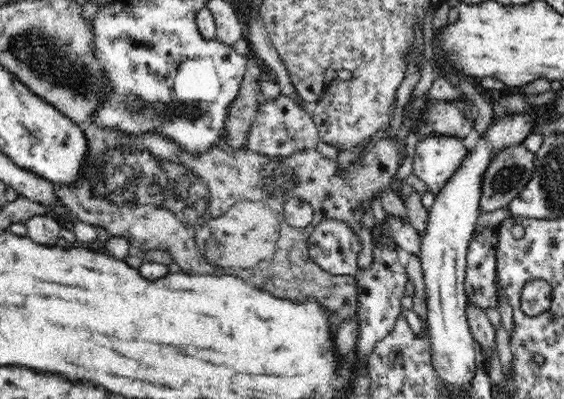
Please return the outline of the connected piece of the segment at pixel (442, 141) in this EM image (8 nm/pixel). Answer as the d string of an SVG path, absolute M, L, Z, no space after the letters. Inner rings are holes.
M423 136L416 145L413 173L436 194L457 173L467 153L469 148L457 136Z

